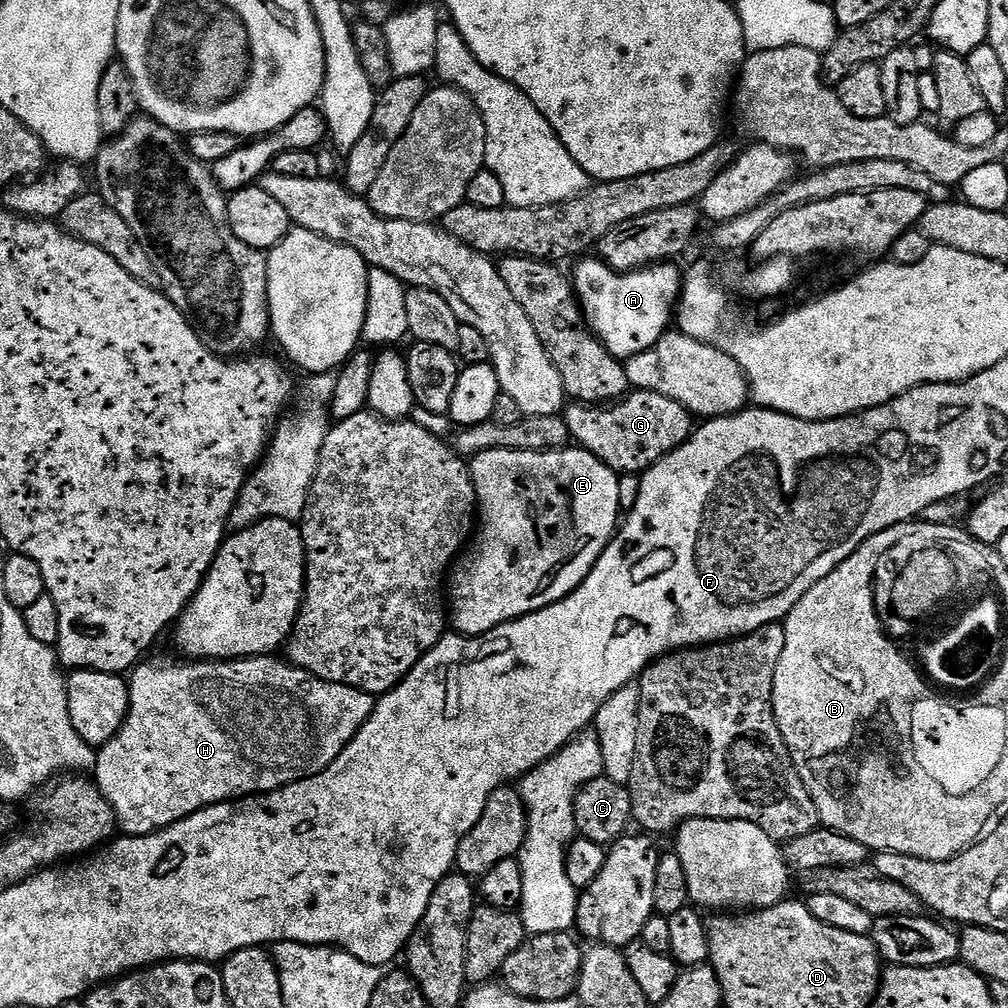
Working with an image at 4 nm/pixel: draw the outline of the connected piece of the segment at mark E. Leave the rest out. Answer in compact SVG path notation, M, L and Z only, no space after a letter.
M579 446L558 448L555 452L515 452L501 448L486 450L482 454L471 457L470 471L476 487L479 527L475 529L470 543L463 549L462 554L456 557L450 569L450 575L446 580L446 604L450 609L451 627L453 624L456 627L453 629L459 635L484 636L499 624L505 624L511 620L521 620L523 616L529 616L531 612L540 612L546 606L557 604L559 600L565 600L588 577L590 570L606 550L608 541L618 531L618 521L622 516L622 509L619 506L620 476L607 468L601 460L594 458L594 454L590 454L585 448Z

